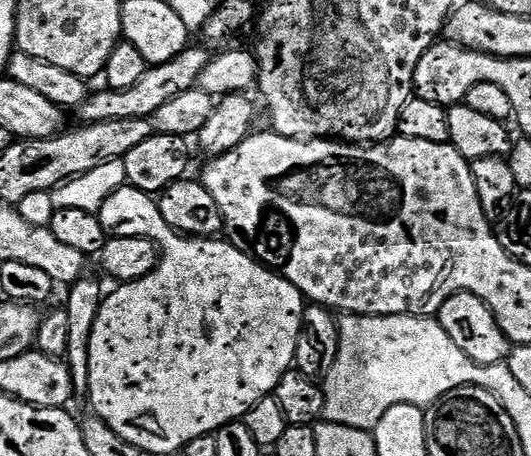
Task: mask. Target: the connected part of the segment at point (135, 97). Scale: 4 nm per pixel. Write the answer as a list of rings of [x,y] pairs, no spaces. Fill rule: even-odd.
[[[188,45],[183,51],[176,53],[176,57],[172,57],[172,61],[147,66],[144,77],[140,77],[140,81],[136,81],[136,85],[131,85],[128,89],[123,91],[95,90],[76,108],[76,115],[79,119],[77,122],[85,125],[100,121],[150,119],[158,112],[160,105],[168,105],[168,101],[172,101],[172,97],[180,97],[180,93],[188,93],[193,87],[198,86],[198,78],[210,63],[212,51],[206,45],[194,46]]]

